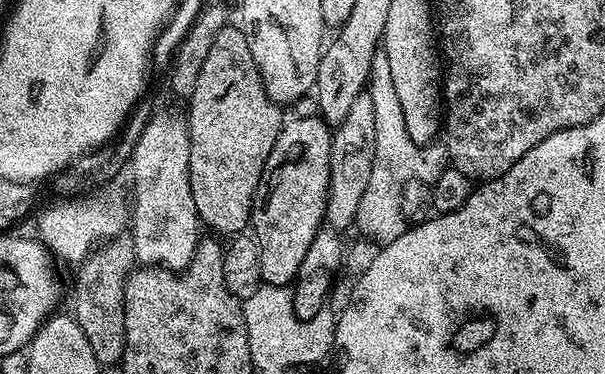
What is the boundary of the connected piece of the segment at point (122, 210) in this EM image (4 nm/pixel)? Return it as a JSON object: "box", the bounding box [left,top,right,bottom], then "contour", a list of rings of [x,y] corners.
{"box":[36,185,130,265],"contour":[[[106,185],[81,197],[62,197],[36,217],[37,240],[49,254],[62,261],[77,265],[99,244],[119,236],[130,219],[130,201],[127,192]]]}

